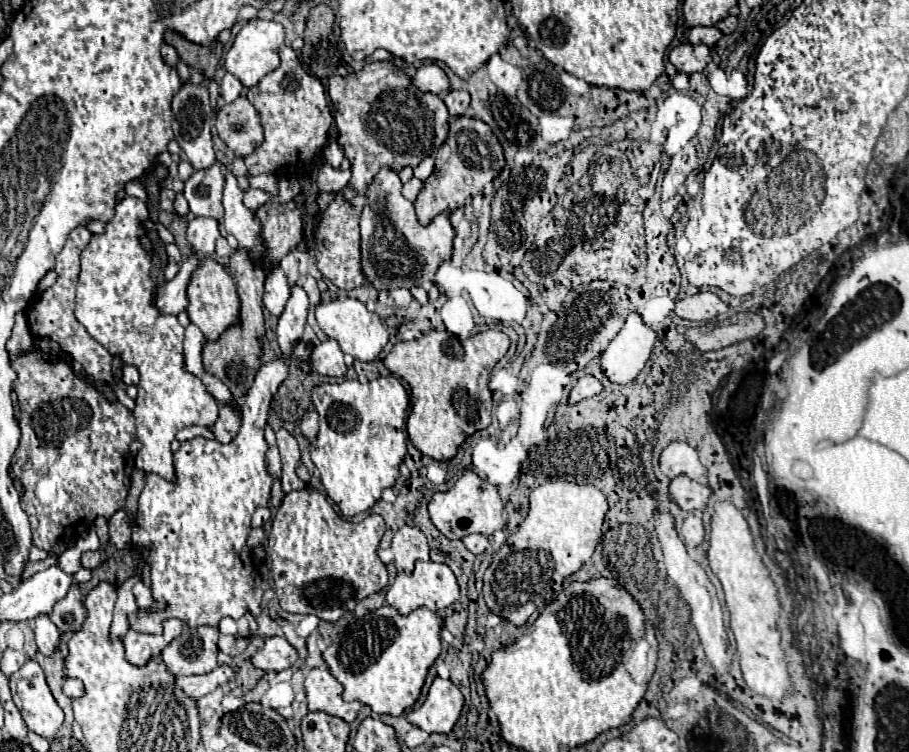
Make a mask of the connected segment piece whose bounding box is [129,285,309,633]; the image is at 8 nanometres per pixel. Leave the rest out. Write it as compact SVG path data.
M291 285L291 297L283 313L279 315L279 323L277 323L277 341L283 351L283 359L265 363L257 371L249 393L243 397L243 421L235 441L227 445L205 437L183 441L179 451L175 451L175 473L177 473L175 483L163 481L163 477L155 477L153 473L145 475L145 489L139 497L139 511L133 521L133 545L141 545L149 549L147 563L151 563L151 581L153 581L151 593L155 601L165 601L167 609L159 613L149 613L147 609L139 609L139 613L133 613L129 617L133 629L139 629L141 633L161 633L163 629L161 621L167 617L179 617L181 621L185 621L187 627L197 627L197 625L217 627L223 617L239 619L247 611L251 611L253 615L261 613L261 597L263 597L261 579L253 565L251 551L245 541L251 531L251 515L255 513L257 507L263 507L269 501L273 477L267 473L267 463L265 463L267 441L263 437L263 429L267 425L273 389L277 389L287 377L285 359L291 357L291 345L295 345L295 341L301 339L307 321L307 311L309 311L307 293L299 285Z

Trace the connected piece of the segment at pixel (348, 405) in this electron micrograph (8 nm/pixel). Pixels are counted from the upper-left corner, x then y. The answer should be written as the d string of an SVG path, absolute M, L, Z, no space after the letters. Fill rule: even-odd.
M395 375L377 377L373 383L341 381L313 389L313 405L321 419L317 439L311 443L311 459L321 473L327 495L339 505L343 517L371 509L383 489L393 487L399 465L407 455L403 423L407 419L409 395Z

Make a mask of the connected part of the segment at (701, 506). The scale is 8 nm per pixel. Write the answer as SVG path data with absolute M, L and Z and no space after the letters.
M687 475L675 477L669 485L669 491L671 491L671 497L675 499L675 503L685 511L705 511L707 501L713 493L709 485L693 481Z

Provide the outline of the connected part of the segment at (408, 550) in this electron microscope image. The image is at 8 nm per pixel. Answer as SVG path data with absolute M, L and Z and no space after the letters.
M403 525L391 543L397 571L411 573L415 561L429 561L429 545L425 535L417 527Z

